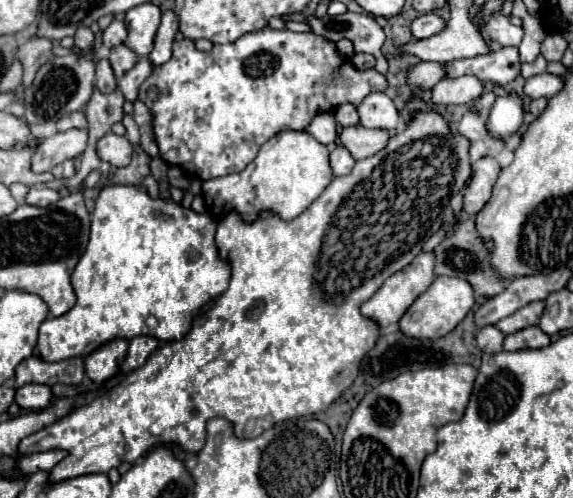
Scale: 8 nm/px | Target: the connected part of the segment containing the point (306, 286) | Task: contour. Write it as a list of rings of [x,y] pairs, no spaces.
[[[430,109],[430,111],[414,111],[406,129],[400,133],[394,133],[388,141],[388,145],[362,161],[356,161],[354,169],[344,175],[344,177],[334,177],[332,183],[326,187],[326,191],[294,221],[284,221],[278,213],[274,211],[260,211],[258,217],[248,223],[240,217],[240,213],[232,211],[228,213],[220,223],[218,223],[218,231],[216,231],[216,245],[220,249],[222,255],[228,253],[230,265],[232,265],[232,279],[230,279],[230,287],[222,293],[222,297],[216,299],[216,303],[212,305],[212,309],[206,313],[206,317],[202,321],[192,321],[192,329],[188,335],[184,335],[184,339],[180,341],[166,341],[162,347],[158,347],[148,361],[134,369],[132,373],[128,373],[118,385],[114,385],[112,389],[108,389],[106,393],[94,397],[90,403],[74,409],[70,415],[66,415],[64,419],[56,421],[50,427],[44,427],[38,433],[32,433],[28,437],[24,437],[18,445],[20,453],[36,453],[36,451],[48,451],[48,449],[66,449],[68,457],[62,459],[52,471],[50,471],[50,481],[64,481],[64,479],[72,479],[78,475],[86,475],[86,473],[108,473],[112,467],[118,467],[120,463],[128,461],[134,463],[138,457],[146,455],[152,447],[158,445],[168,445],[168,443],[178,443],[182,449],[186,451],[194,451],[198,453],[206,441],[206,423],[212,417],[226,417],[228,421],[234,423],[234,433],[242,439],[252,439],[258,437],[260,433],[264,433],[266,429],[274,427],[278,421],[286,421],[292,417],[304,417],[304,415],[312,415],[316,411],[326,409],[336,397],[340,397],[340,393],[344,389],[348,389],[354,381],[354,377],[358,375],[358,365],[362,361],[362,357],[376,345],[378,337],[380,337],[380,329],[374,321],[370,321],[368,317],[362,317],[360,313],[360,305],[364,301],[368,301],[374,291],[396,271],[400,271],[402,267],[406,267],[424,247],[424,241],[430,239],[442,225],[442,217],[444,217],[444,205],[446,201],[460,193],[466,187],[466,181],[470,179],[472,167],[470,167],[470,141],[466,141],[466,137],[462,135],[454,135],[450,133],[450,125],[446,123],[444,115]]]

